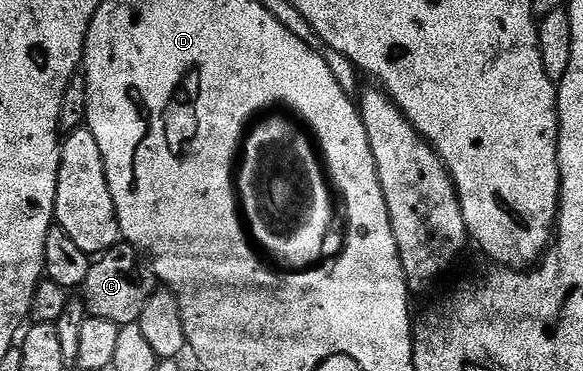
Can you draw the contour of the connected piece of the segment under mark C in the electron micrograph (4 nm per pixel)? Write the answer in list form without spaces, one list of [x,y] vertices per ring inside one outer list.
[[[119,242],[113,244],[91,263],[88,278],[82,283],[80,295],[86,303],[85,311],[89,315],[104,318],[108,322],[121,326],[137,324],[144,302],[148,302],[148,298],[155,290],[156,277],[153,267],[143,259],[137,248]]]

